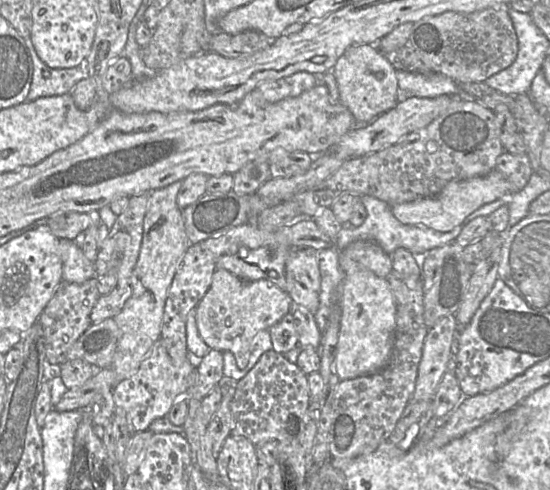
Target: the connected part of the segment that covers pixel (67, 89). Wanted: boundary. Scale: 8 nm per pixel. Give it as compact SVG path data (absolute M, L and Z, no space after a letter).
M22 37L33 63L32 81L26 101L71 93L80 80L89 77L84 66L64 69L49 67L37 54L31 37Z

